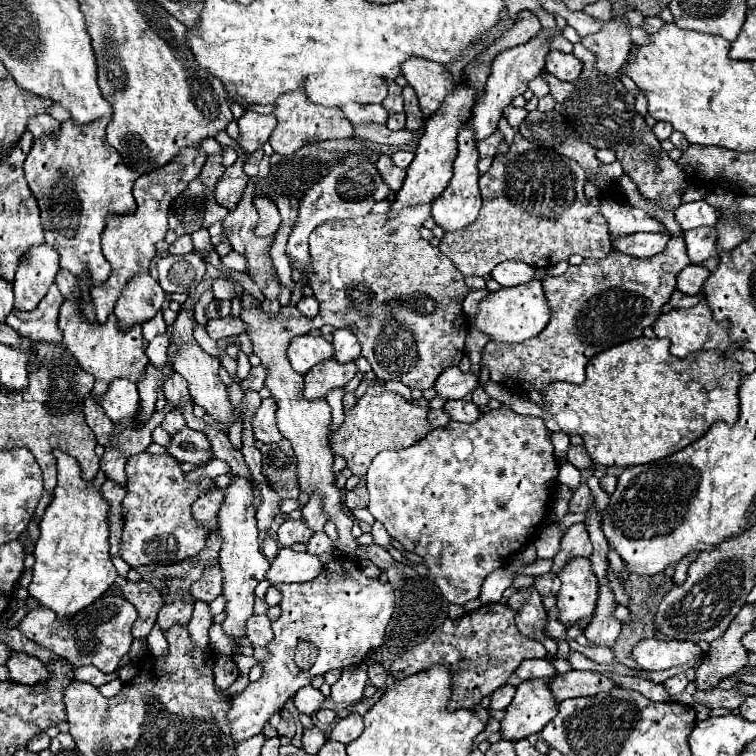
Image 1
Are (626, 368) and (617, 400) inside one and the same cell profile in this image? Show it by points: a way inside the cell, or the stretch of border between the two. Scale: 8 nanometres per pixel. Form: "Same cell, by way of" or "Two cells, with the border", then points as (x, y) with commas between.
Same cell, by way of (623, 377)

